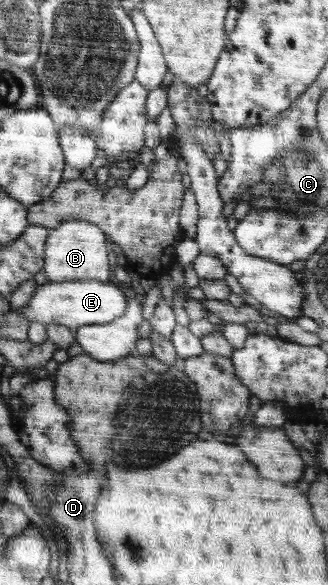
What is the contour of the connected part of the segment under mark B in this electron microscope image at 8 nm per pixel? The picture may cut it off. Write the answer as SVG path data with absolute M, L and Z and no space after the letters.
M70 220L53 228L51 236L47 237L43 271L56 283L70 279L96 279L98 282L108 282L106 276L110 276L110 264L104 232L96 224L85 220Z

